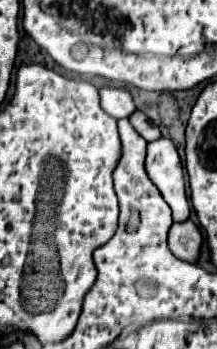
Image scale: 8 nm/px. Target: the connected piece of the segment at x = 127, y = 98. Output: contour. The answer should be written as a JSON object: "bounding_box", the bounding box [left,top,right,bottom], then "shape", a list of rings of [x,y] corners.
{"bounding_box":[100,88,136,118],"shape":[[[100,88],[100,102],[104,112],[114,118],[128,118],[136,110],[130,92],[124,88]]]}

